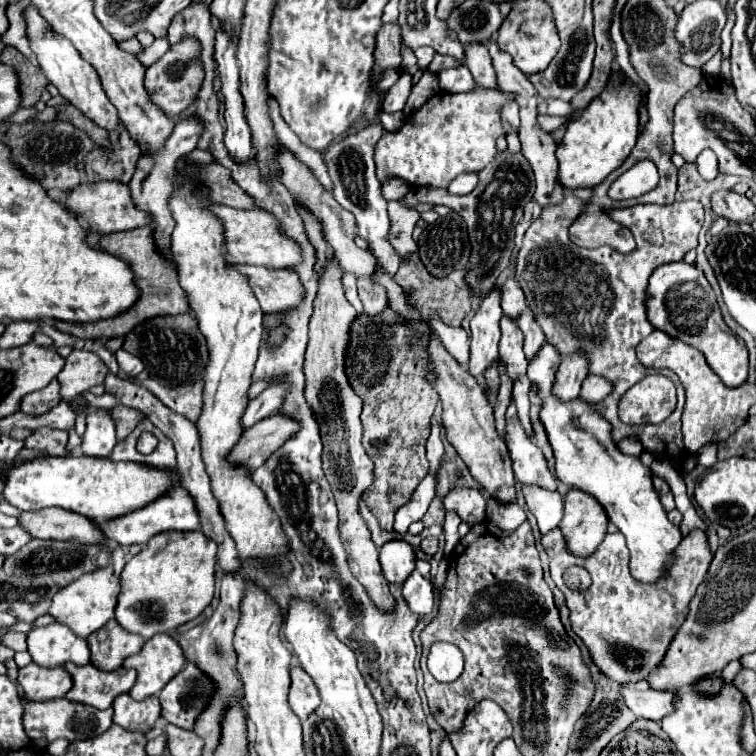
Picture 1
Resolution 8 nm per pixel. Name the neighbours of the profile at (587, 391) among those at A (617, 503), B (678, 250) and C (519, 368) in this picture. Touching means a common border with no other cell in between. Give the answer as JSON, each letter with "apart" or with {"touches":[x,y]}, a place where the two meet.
{"A":{"touches":[585,401]},"B":{"touches":[606,380]},"C":"apart"}

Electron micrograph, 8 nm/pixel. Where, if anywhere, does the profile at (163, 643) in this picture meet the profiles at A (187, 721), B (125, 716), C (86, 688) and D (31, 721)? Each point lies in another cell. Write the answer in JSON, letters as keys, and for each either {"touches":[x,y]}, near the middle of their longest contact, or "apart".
{"A":{"touches":[171,678]},"B":{"touches":[142,699]},"C":{"touches":[136,675]},"D":"apart"}

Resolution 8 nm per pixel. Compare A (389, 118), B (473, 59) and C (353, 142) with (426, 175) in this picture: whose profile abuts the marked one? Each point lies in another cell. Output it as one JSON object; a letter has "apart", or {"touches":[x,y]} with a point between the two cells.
{"A":{"touches":[399,128]},"B":{"touches":[485,86]},"C":{"touches":[373,158]}}

